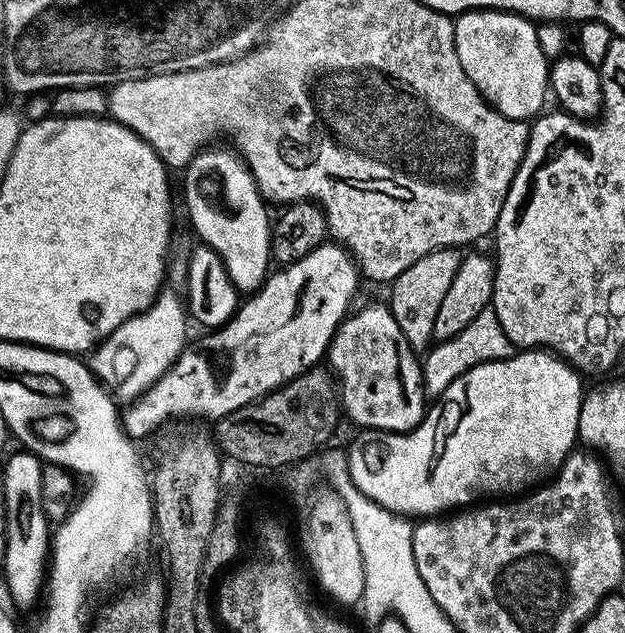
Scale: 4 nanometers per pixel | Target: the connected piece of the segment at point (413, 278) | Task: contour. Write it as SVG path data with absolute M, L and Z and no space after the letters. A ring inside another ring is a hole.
M439 248L426 254L426 258L418 258L414 266L402 270L402 274L398 274L398 278L391 281L392 297L387 297L386 303L411 348L427 349L433 343L434 318L438 315L445 294L450 291L450 282L454 282L454 274L458 274L461 259L461 253L457 249Z

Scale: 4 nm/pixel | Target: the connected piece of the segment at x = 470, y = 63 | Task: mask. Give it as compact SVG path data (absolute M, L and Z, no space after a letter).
M499 10L462 12L455 17L454 23L458 62L462 62L462 70L466 70L466 78L470 78L470 82L474 82L474 86L484 95L485 100L506 118L531 121L545 107L544 95L547 97L550 92L548 82L550 60L542 54L541 46L538 44L536 24L527 16L517 16L515 12Z

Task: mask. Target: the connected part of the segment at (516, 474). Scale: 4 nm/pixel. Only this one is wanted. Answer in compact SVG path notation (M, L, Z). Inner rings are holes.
M520 350L507 356L504 360L487 360L484 364L474 366L466 370L450 386L446 386L444 402L436 402L427 409L424 420L412 432L396 433L364 430L360 437L347 449L348 454L348 478L374 502L391 512L397 512L405 518L436 518L449 510L459 509L461 506L472 506L485 498L500 498L505 494L524 494L556 475L560 467L564 465L568 453L577 447L580 431L578 430L578 414L584 401L585 385L580 385L581 373L577 372L567 360L561 360L559 356L547 350Z

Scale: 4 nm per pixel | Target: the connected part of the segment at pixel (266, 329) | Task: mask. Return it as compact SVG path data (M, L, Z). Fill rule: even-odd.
M325 242L306 254L306 258L276 271L269 275L257 292L251 293L241 303L235 316L224 327L207 333L208 337L200 344L201 349L185 347L166 374L162 374L162 378L151 384L139 398L131 401L125 407L128 409L123 409L122 423L129 436L148 436L158 431L168 419L176 420L179 416L201 416L204 420L216 422L270 395L276 388L317 367L325 359L332 336L349 315L356 287L362 284L361 273L351 252L335 242Z

